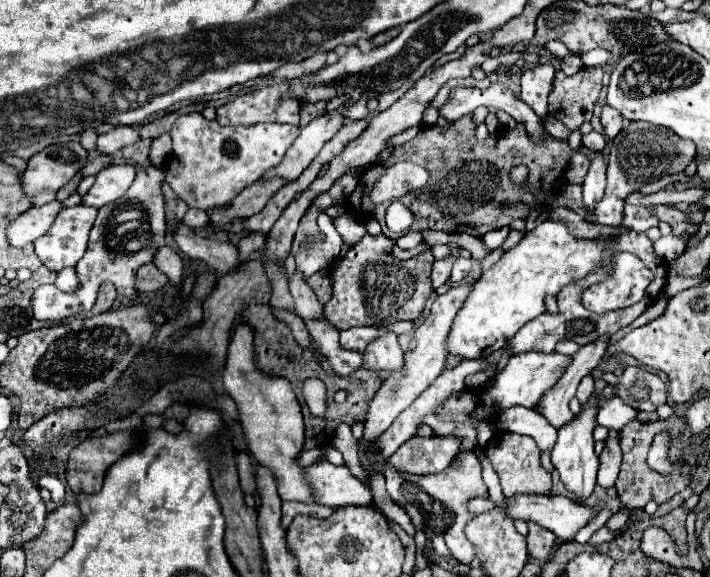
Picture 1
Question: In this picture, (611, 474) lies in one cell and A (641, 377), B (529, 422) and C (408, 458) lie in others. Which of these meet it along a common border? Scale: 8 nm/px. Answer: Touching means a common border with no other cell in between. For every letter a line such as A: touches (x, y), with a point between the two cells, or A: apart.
A: apart
B: apart
C: apart

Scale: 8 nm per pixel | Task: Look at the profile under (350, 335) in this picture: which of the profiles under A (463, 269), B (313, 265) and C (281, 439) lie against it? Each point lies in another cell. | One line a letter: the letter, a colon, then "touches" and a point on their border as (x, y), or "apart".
A: apart
B: apart
C: apart

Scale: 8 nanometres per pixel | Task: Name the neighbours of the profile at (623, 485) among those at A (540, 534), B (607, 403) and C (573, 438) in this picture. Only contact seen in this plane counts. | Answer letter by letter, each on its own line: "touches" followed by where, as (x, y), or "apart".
A: apart
B: touches (627, 424)
C: apart

